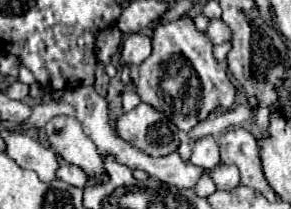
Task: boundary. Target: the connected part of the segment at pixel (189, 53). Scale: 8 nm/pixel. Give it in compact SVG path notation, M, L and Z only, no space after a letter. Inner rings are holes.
M181 17L181 19L167 23L167 25L157 25L153 29L151 43L153 43L153 51L141 63L141 67L139 67L141 77L137 81L137 95L141 97L143 103L165 113L185 133L189 133L199 121L205 121L209 113L219 111L219 109L229 111L235 105L235 97L237 97L235 85L231 83L231 79L227 79L227 71L213 57L213 43L205 37L203 31L195 29L195 23L191 17ZM175 53L191 63L191 67L201 83L199 89L189 89L189 93L175 93L175 95L163 91L161 81L165 77L161 75L161 63L165 59L171 59Z

